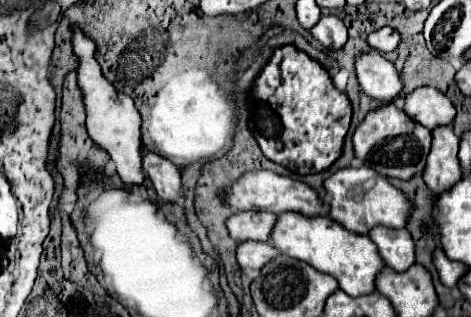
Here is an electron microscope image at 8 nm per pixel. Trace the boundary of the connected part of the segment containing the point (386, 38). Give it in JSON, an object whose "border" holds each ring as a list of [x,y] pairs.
{"border":[[[386,26],[386,28],[380,28],[380,30],[372,32],[366,42],[368,42],[368,46],[372,50],[378,50],[380,54],[386,54],[386,52],[396,50],[396,46],[400,42],[400,34],[396,30],[392,30],[392,28]]]}

